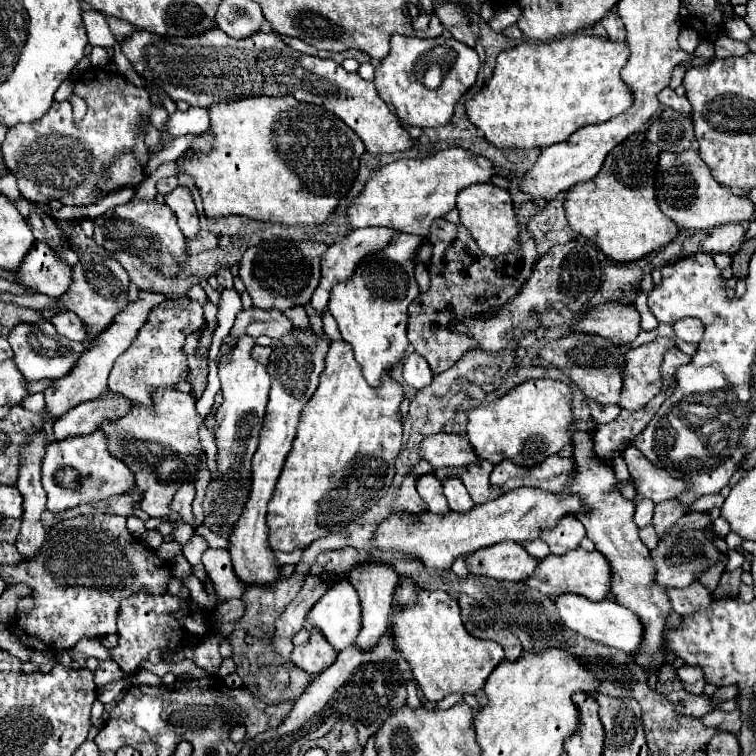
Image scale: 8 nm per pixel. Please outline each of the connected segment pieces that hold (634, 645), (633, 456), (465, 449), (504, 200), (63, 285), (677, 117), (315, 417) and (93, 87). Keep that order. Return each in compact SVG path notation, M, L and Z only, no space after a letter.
M563 593L563 595L557 595L555 597L555 607L561 615L561 623L563 627L575 631L575 633L581 633L583 637L591 639L591 641L597 641L597 643L603 643L607 647L615 647L615 649L621 649L625 653L635 653L641 645L641 639L643 639L643 625L641 621L637 619L635 613L631 613L629 609L617 605L613 599L603 599L603 601L589 601L581 595L573 595L573 593Z
M629 445L629 449L625 449L623 459L629 467L633 481L637 481L637 493L651 499L653 503L675 499L689 489L687 481L675 479L665 469L655 467L641 453L637 453L637 449L633 445Z
M437 433L421 443L421 457L433 467L469 467L479 463L479 455L463 435Z
M493 183L471 185L471 187L467 187L465 191L461 191L457 195L457 209L459 209L461 223L473 235L475 243L479 245L479 249L485 255L489 255L489 257L507 255L507 253L513 253L513 251L517 251L521 247L519 221L517 221L517 213L515 213L509 191L499 189Z
M37 241L37 245L33 245L29 257L25 257L25 265L21 265L21 269L15 273L15 279L21 285L33 287L49 297L65 295L73 283L71 267L67 261L63 261L43 241Z
M665 107L661 115L649 125L645 137L655 143L661 151L681 153L687 149L699 149L691 119L669 107Z
M345 341L331 343L325 357L325 369L319 377L319 387L303 409L293 449L285 459L275 493L269 501L267 525L269 541L275 551L293 553L295 549L307 549L317 539L339 533L353 521L353 517L361 517L367 505L373 505L385 495L395 473L395 459L401 451L401 401L403 389L399 383L385 377L385 385L381 385L381 389L369 387L361 373L361 365L353 357L351 345Z
M105 69L83 73L73 93L87 103L87 115L79 123L71 119L69 101L55 101L39 121L19 123L7 131L1 155L7 169L17 177L21 197L27 201L49 203L57 199L63 205L93 205L101 201L103 193L97 191L97 183L121 153L133 151L137 129L151 115L149 93L119 73L107 73Z

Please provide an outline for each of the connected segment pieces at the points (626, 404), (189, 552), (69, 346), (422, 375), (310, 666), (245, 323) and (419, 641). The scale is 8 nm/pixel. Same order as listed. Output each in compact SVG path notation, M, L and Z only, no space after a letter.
M657 337L651 343L627 351L625 389L621 393L623 409L641 409L663 391L661 363L663 355L673 347L677 345L671 337Z
M193 535L193 539L187 545L183 545L183 555L185 555L185 559L189 561L191 567L195 567L195 565L201 563L201 555L203 555L203 551L207 547L209 545L207 545L207 541L201 535Z
M39 321L37 325L17 325L17 329L13 329L13 333L9 335L9 343L15 351L13 361L17 363L17 367L21 369L27 381L61 379L73 371L79 357L87 351L85 343L77 343L77 341L69 341L67 337L61 337L53 329L51 321Z
M409 353L405 357L405 365L403 365L403 377L405 381L415 387L415 389L423 389L427 385L431 385L433 381L433 371L429 369L429 363L419 355L419 353Z
M309 629L309 633L311 633L309 641L307 641L305 645L293 649L291 661L293 661L293 665L297 665L299 669L313 675L318 675L335 661L337 653L335 653L335 649L329 645L329 641L325 641L323 633L319 633L317 629Z
M243 309L237 315L235 321L235 333L229 333L223 339L223 345L233 345L243 333L251 335L251 337L259 337L259 335L267 335L271 339L281 339L287 333L293 333L295 325L277 311L263 311L263 309Z
M421 591L419 601L413 607L393 613L391 633L395 637L395 645L413 669L419 689L429 701L441 701L451 693L475 695L483 689L491 671L505 659L499 643L475 639L465 631L457 599L443 591Z

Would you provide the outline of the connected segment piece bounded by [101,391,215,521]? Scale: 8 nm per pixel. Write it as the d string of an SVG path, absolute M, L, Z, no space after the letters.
M169 391L157 393L157 413L149 413L149 409L137 405L125 417L117 421L109 421L101 427L101 431L109 437L109 451L115 457L121 457L133 469L137 477L137 489L141 491L139 507L149 517L169 517L172 521L182 520L179 513L169 509L175 491L185 483L195 483L195 475L205 455L199 441L199 427L205 425L211 433L215 431L215 413L197 415L195 411L197 399L191 393Z

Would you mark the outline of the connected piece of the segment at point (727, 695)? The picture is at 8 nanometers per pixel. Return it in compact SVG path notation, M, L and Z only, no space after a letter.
M735 685L719 687L719 689L717 689L717 693L713 695L713 701L721 703L721 701L727 701L727 699L732 699L736 697L737 694L738 694L738 689Z

